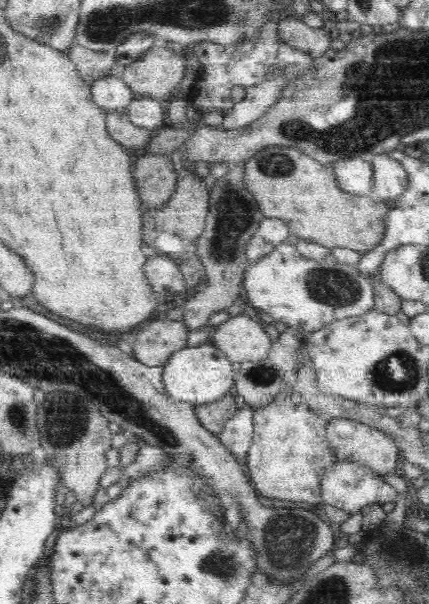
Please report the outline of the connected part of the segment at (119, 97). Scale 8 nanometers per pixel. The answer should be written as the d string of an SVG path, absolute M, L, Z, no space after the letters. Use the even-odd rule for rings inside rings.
M117 71L96 79L91 94L93 102L107 112L125 110L136 97Z

